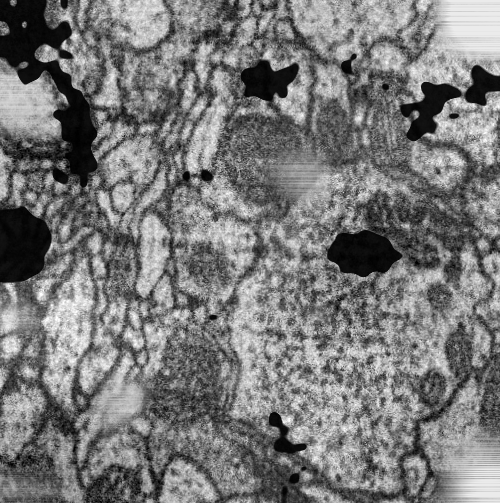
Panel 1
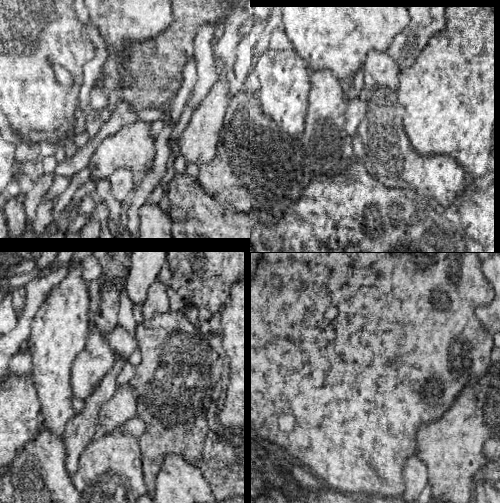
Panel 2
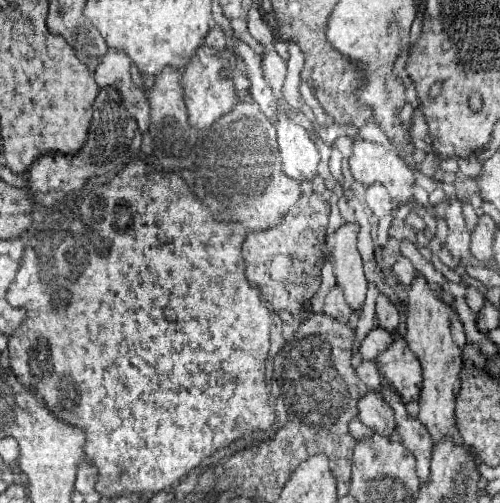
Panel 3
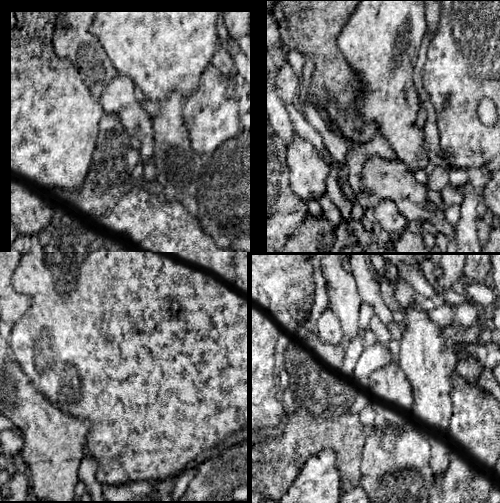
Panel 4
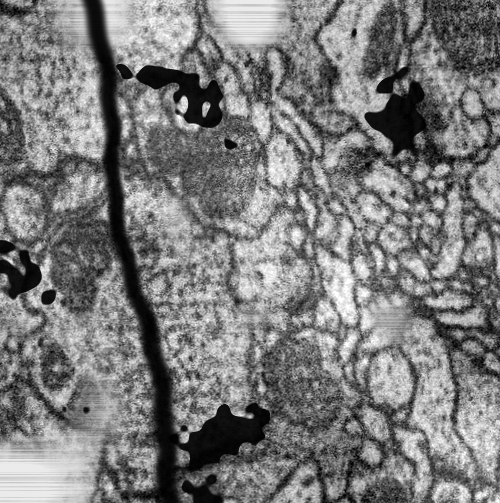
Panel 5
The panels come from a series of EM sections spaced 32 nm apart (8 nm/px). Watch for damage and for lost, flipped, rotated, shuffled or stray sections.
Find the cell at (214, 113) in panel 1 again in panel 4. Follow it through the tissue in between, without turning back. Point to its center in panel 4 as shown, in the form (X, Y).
(308, 175)

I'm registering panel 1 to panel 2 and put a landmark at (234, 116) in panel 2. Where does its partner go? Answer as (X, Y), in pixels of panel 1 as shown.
(235, 130)

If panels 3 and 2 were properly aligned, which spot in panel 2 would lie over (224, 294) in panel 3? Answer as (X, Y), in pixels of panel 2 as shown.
(276, 295)

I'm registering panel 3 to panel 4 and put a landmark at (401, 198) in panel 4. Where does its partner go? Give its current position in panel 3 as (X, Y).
(392, 185)

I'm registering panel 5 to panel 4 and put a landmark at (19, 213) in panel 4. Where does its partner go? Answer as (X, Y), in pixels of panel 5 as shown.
(14, 219)

